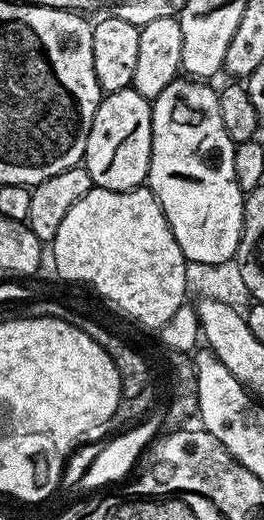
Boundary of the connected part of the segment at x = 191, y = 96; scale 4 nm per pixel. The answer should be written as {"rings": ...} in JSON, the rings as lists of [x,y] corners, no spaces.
{"rings":[[[176,79],[171,81],[167,87],[159,95],[151,101],[151,162],[149,163],[149,171],[147,172],[146,184],[153,191],[153,195],[161,203],[161,207],[165,211],[165,219],[169,223],[169,227],[173,231],[173,239],[177,239],[177,243],[181,247],[181,251],[186,255],[188,262],[196,261],[197,263],[205,263],[209,265],[224,265],[230,262],[232,258],[238,254],[239,251],[239,240],[243,234],[243,202],[245,200],[244,193],[239,189],[239,184],[237,183],[237,175],[233,175],[233,155],[235,154],[236,142],[229,139],[229,131],[225,131],[225,123],[221,123],[221,107],[219,106],[219,94],[213,88],[210,89],[210,84],[204,83],[199,79]]]}

